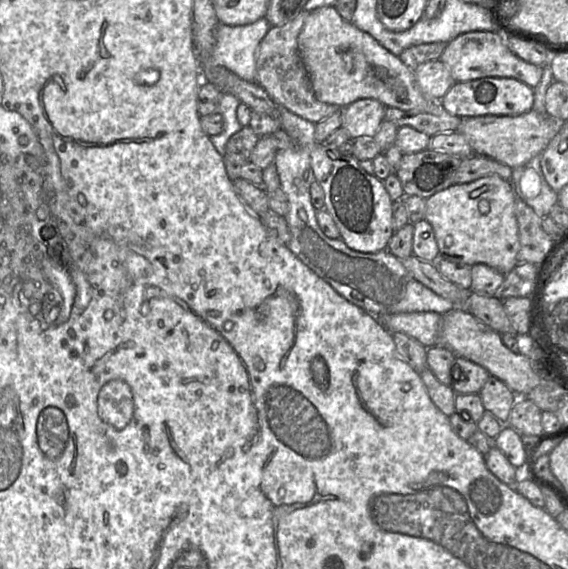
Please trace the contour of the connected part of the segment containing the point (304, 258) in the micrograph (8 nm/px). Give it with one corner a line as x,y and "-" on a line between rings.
279,106
279,121
295,145
291,149
277,150
274,159
280,188
289,202
289,211
284,217
291,232
291,239
285,244
290,251
342,297
376,318
413,312
445,314
454,309
452,302
417,281
388,249
362,253
349,248
341,238
331,239
323,233
310,195
310,186
315,180
310,153
318,143
315,139
315,124
283,106

